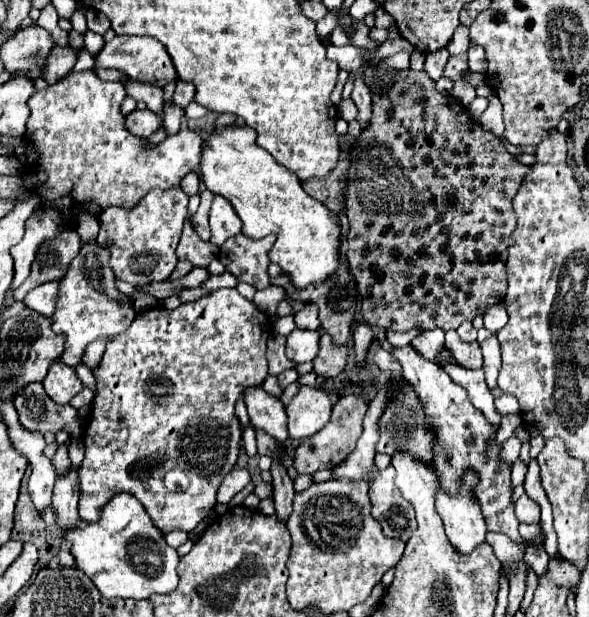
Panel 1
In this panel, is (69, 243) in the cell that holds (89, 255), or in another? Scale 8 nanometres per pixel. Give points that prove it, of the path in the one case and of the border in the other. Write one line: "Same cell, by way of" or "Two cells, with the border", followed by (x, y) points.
Two cells, with the border (59, 281), (64, 277), (65, 271), (71, 265), (72, 260), (79, 254), (83, 243)

